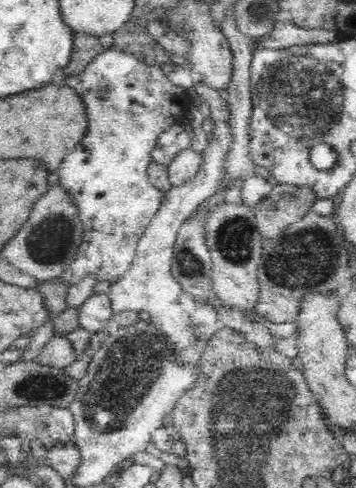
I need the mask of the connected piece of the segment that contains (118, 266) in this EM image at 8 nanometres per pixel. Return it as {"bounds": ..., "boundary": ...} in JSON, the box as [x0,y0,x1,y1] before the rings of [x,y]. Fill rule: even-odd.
{"bounds":[54,47,195,286],"boundary":[[[114,47],[102,52],[88,63],[82,73],[74,77],[60,76],[54,81],[68,84],[82,94],[90,120],[86,137],[70,155],[63,158],[62,165],[58,168],[58,183],[70,190],[84,222],[84,241],[80,245],[77,261],[60,275],[61,281],[70,283],[71,286],[86,275],[96,275],[99,281],[107,281],[112,285],[131,269],[137,253],[137,243],[165,196],[148,176],[148,165],[153,161],[152,149],[158,145],[158,139],[164,131],[168,131],[174,123],[181,122],[183,117],[189,116],[190,109],[195,107],[189,91],[180,85],[174,85],[160,64],[146,64],[138,57]]]}

